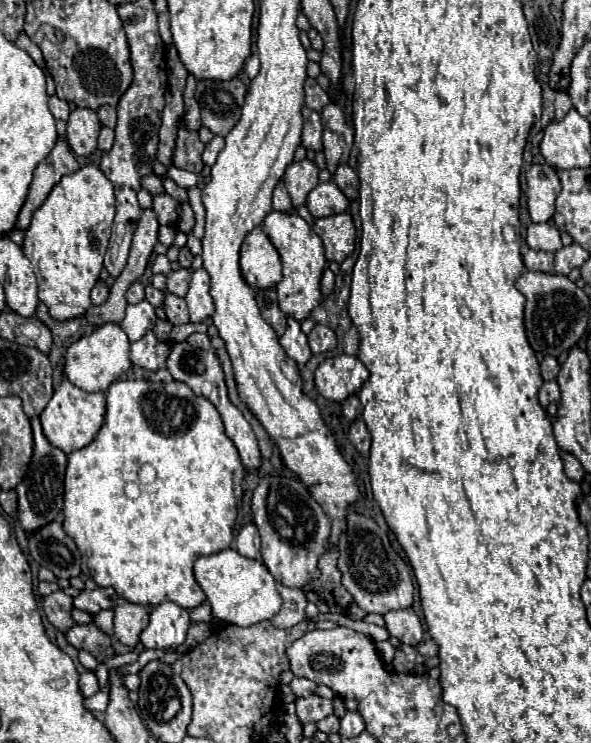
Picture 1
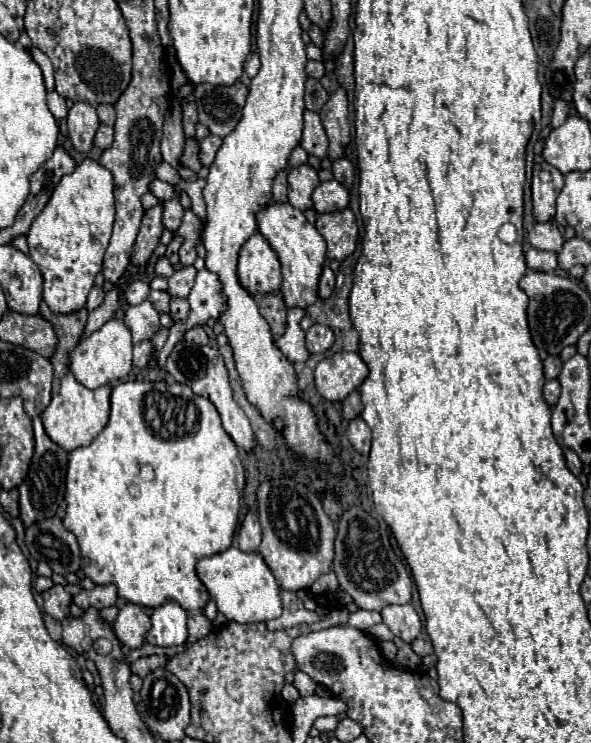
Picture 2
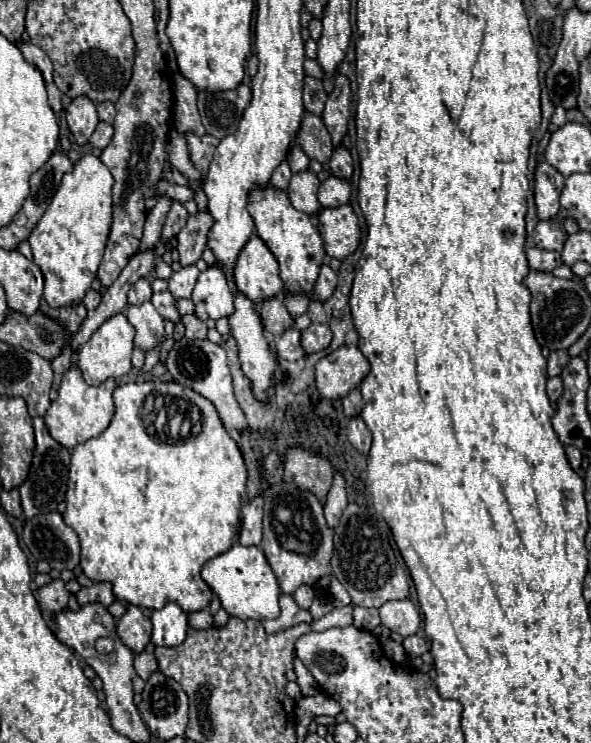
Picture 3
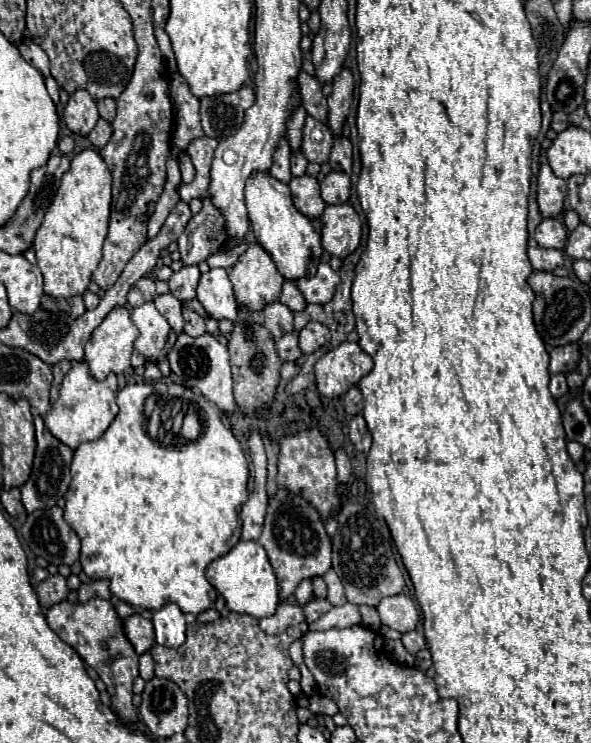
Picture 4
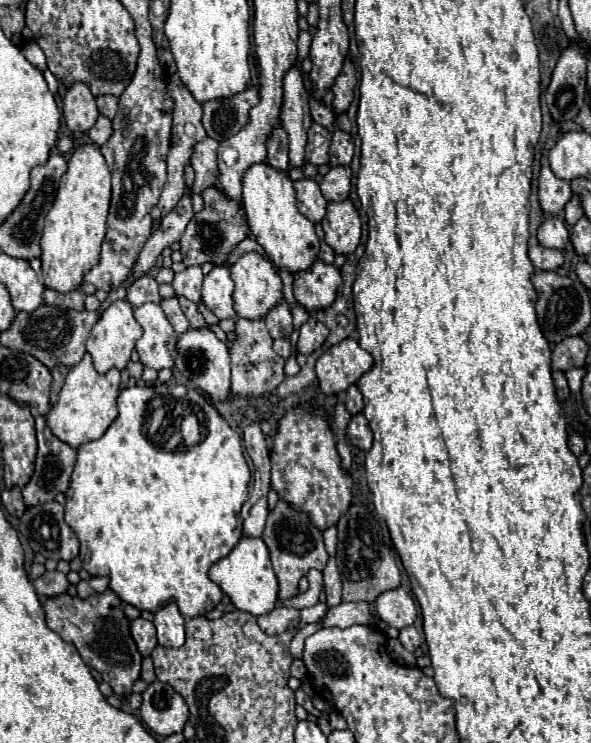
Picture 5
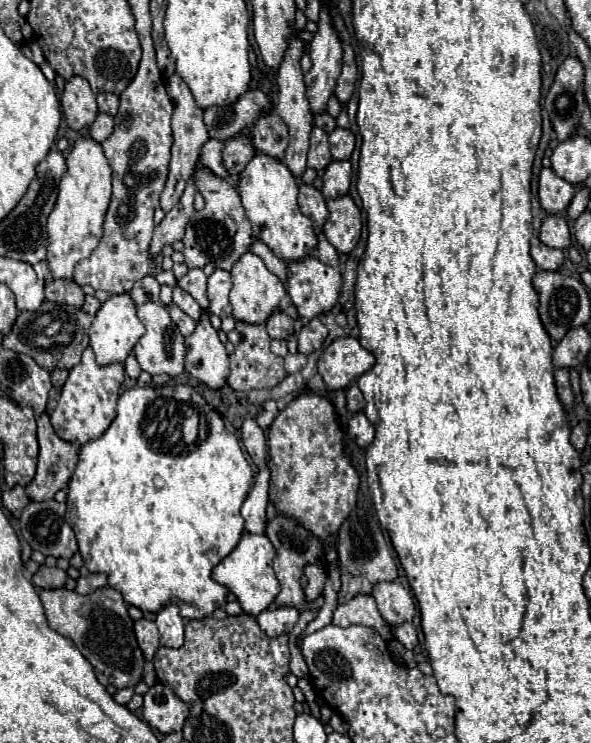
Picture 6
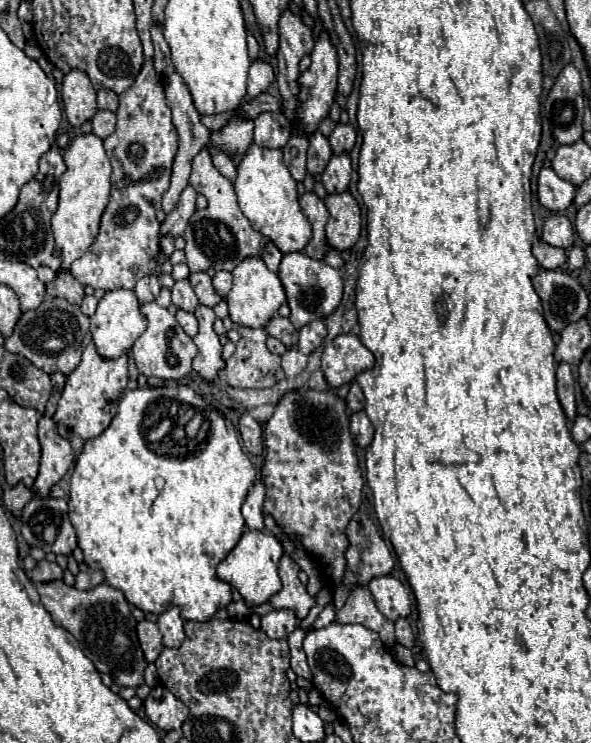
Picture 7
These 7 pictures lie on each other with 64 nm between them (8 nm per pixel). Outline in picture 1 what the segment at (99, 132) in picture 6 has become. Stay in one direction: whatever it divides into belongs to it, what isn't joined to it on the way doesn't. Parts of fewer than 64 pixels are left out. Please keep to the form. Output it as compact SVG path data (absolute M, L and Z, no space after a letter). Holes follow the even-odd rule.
M102 128L100 130L100 136L98 136L98 148L108 152L114 144L114 130L112 128Z

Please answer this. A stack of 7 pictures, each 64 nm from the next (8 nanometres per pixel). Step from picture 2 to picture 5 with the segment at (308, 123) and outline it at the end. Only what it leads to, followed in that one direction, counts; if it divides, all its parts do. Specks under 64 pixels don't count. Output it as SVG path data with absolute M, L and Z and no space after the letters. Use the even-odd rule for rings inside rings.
M312 122L312 128L308 130L308 144L306 144L306 162L314 164L314 166L320 166L320 164L328 164L328 148L330 148L330 142L332 142L332 134Z

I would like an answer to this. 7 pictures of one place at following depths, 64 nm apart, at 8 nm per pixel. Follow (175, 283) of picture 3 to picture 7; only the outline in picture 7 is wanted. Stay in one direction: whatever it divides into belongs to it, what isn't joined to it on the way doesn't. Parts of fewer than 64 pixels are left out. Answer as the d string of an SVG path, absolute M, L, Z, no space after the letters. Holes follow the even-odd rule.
M192 272L192 274L188 276L188 282L192 284L192 288L194 288L200 304L212 308L214 304L218 304L218 302L222 300L222 298L214 292L212 280L210 280L210 276L208 276L206 272Z

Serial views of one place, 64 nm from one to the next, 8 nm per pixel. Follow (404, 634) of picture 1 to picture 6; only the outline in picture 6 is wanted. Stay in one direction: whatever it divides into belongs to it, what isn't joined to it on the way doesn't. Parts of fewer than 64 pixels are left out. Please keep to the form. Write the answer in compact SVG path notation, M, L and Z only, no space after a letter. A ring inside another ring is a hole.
M382 582L374 586L374 600L378 604L380 616L390 626L400 626L404 622L412 622L416 606L412 594L402 588L400 582Z

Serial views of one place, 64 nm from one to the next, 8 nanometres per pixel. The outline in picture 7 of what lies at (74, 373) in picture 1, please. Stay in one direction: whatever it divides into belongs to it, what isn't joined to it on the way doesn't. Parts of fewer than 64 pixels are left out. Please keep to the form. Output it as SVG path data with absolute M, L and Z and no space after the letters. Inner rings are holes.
M122 288L106 292L106 296L98 302L98 310L92 316L92 324L90 324L94 346L96 346L98 354L106 360L116 360L124 352L128 352L144 330L146 330L146 320L140 314L140 304L138 304L134 292L122 290Z

